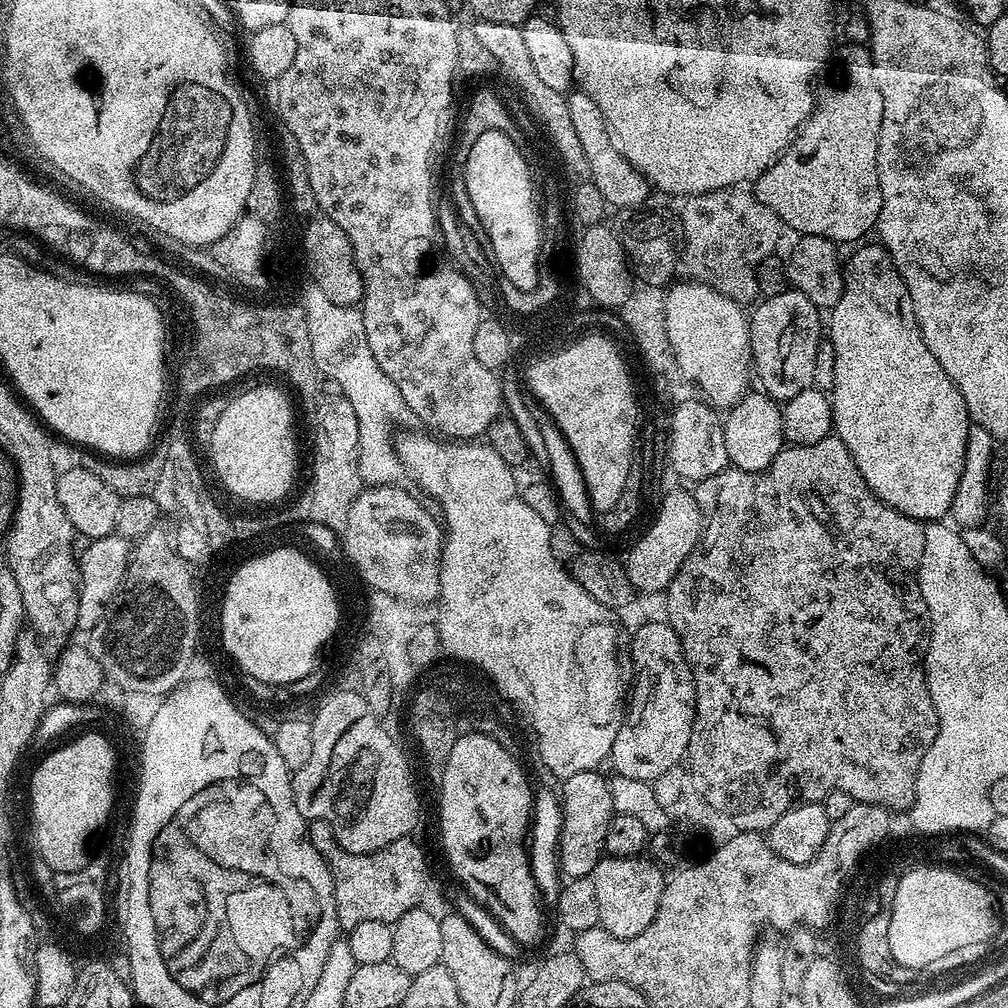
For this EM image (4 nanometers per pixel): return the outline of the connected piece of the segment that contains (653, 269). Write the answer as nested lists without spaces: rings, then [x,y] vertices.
[[[641,206],[639,208],[622,208],[615,213],[616,224],[614,223],[614,231],[620,240],[624,253],[628,256],[628,263],[634,273],[635,279],[641,285],[649,284],[652,287],[663,289],[665,286],[673,283],[676,268],[678,272],[678,249],[682,244],[682,236],[678,231],[678,220],[675,215],[667,216],[664,212],[655,212],[649,206]]]

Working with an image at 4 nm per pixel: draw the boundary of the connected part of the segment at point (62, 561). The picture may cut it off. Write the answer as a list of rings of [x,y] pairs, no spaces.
[[[26,450],[26,454],[20,454],[20,461],[16,464],[16,477],[20,479],[20,489],[16,499],[16,513],[6,537],[8,543],[6,563],[10,571],[16,568],[13,572],[14,582],[18,582],[18,590],[22,594],[27,627],[39,640],[48,656],[55,658],[69,647],[73,639],[72,632],[77,631],[80,565],[77,553],[75,551],[72,553],[72,539],[74,539],[72,523],[70,518],[66,518],[66,510],[62,510],[62,502],[58,502],[57,475],[52,469],[48,450]]]

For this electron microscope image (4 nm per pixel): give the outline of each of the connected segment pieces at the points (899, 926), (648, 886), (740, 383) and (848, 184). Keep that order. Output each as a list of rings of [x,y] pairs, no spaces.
[[[917,866],[896,883],[890,914],[890,954],[902,966],[928,968],[951,952],[984,944],[996,935],[998,905],[992,892],[978,881],[948,868]]]
[[[605,855],[600,859],[591,875],[594,894],[598,894],[599,927],[614,934],[614,938],[634,938],[642,934],[642,930],[654,922],[664,893],[666,876],[660,872],[663,872],[661,865],[643,855],[626,858]]]
[[[673,283],[665,298],[666,335],[676,359],[675,367],[700,387],[699,395],[717,410],[732,408],[749,391],[749,313],[736,301],[726,298],[708,284]]]
[[[845,43],[844,49],[840,52],[840,77],[833,84],[828,84],[819,89],[816,98],[816,107],[812,109],[808,116],[808,121],[802,125],[799,132],[792,139],[781,156],[776,159],[754,182],[754,194],[758,198],[758,202],[762,202],[766,206],[770,206],[770,210],[774,210],[774,214],[780,220],[781,225],[785,229],[793,228],[796,234],[800,236],[821,236],[826,240],[831,240],[837,245],[848,244],[851,240],[860,242],[865,239],[864,236],[869,231],[875,229],[880,211],[882,210],[882,190],[878,182],[878,170],[876,169],[876,159],[878,158],[878,134],[882,130],[882,94],[878,90],[878,82],[874,82],[874,66],[872,65],[872,54],[863,44]]]

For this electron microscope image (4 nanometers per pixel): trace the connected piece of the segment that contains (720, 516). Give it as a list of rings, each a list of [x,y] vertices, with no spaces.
[[[835,434],[822,438],[822,442],[786,446],[778,454],[778,458],[774,458],[774,462],[770,462],[770,466],[766,466],[766,470],[761,472],[747,472],[731,466],[723,468],[718,474],[699,481],[695,485],[694,495],[700,507],[700,514],[704,517],[704,526],[700,534],[700,541],[696,543],[696,549],[689,554],[686,562],[682,562],[678,574],[674,574],[674,578],[666,589],[666,597],[668,596],[666,623],[675,630],[682,642],[682,650],[686,654],[692,677],[696,683],[696,717],[686,757],[686,768],[691,773],[695,789],[706,803],[728,820],[733,829],[761,834],[767,833],[768,828],[774,826],[774,822],[778,822],[782,814],[786,814],[786,810],[790,810],[796,804],[823,801],[824,796],[830,794],[830,790],[842,790],[842,794],[850,794],[850,798],[857,804],[895,803],[896,809],[901,809],[900,804],[906,804],[910,799],[912,781],[918,780],[918,766],[922,766],[922,758],[926,758],[926,750],[930,750],[938,734],[938,714],[930,698],[928,678],[924,675],[924,656],[928,652],[928,611],[916,577],[922,562],[924,524],[894,510],[886,502],[876,497],[874,490],[866,486],[866,478],[862,478],[858,466],[854,466],[854,458],[850,458],[850,450],[846,450],[846,446]]]

